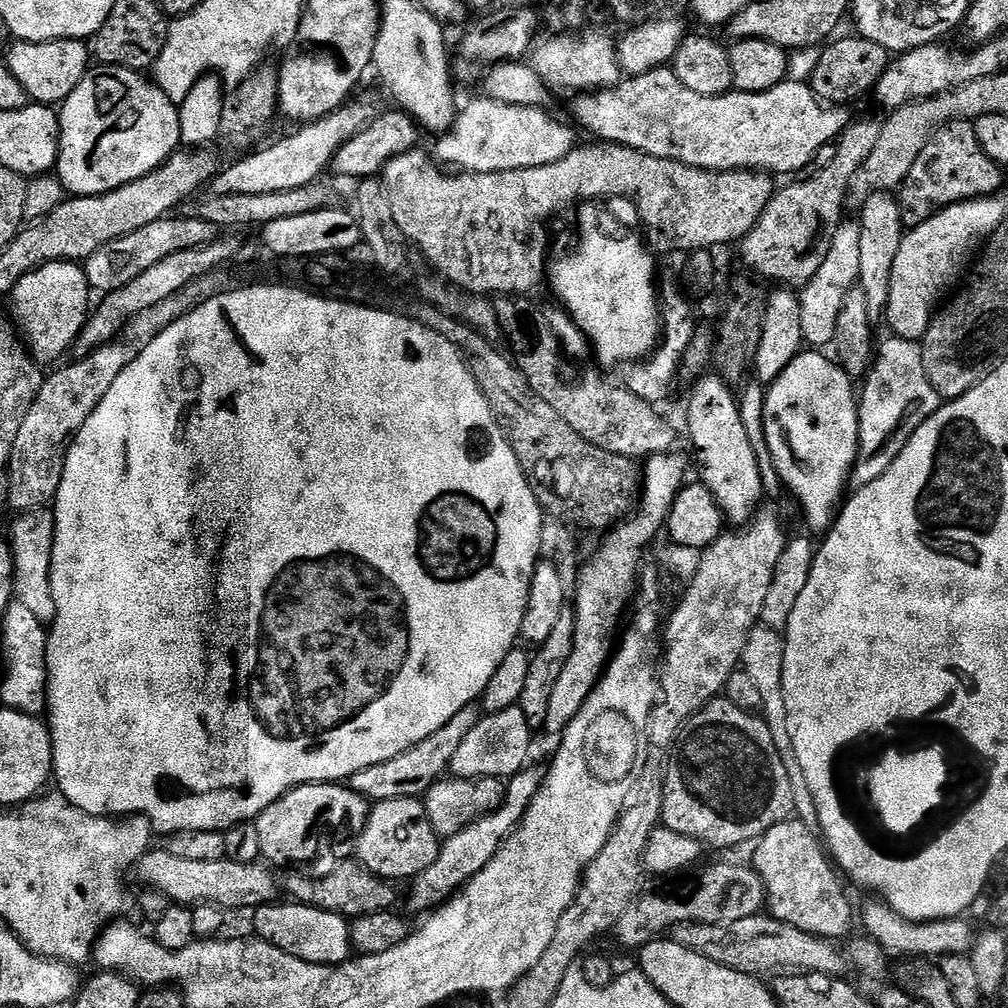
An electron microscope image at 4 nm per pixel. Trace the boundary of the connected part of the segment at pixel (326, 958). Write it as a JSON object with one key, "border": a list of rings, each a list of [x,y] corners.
{"border":[[[280,903],[261,904],[251,913],[255,939],[270,942],[270,946],[278,946],[278,950],[286,950],[286,954],[311,964],[345,964],[350,959],[353,955],[350,924],[345,917],[312,904]]]}

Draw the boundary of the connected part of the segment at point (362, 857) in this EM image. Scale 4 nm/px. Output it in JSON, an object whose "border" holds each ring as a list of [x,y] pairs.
{"border":[[[423,799],[381,800],[371,805],[366,826],[360,835],[355,837],[354,856],[363,864],[365,870],[375,876],[382,876],[389,882],[408,882],[430,866],[434,866],[441,843],[441,837],[437,836],[434,826],[430,826]]]}

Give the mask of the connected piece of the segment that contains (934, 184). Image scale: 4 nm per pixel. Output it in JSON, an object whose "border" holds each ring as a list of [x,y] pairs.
{"border":[[[952,120],[944,124],[928,140],[928,145],[918,154],[910,174],[898,189],[900,213],[905,229],[917,228],[931,216],[937,216],[941,208],[960,204],[964,200],[978,200],[982,196],[994,196],[1004,184],[1005,169],[986,156],[986,150],[978,146],[974,123]]]}

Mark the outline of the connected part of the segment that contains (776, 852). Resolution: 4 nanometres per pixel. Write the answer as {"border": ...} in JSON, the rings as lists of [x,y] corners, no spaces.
{"border":[[[789,818],[778,822],[769,832],[764,833],[755,848],[754,867],[764,883],[767,915],[786,922],[798,930],[809,932],[812,936],[819,936],[822,940],[840,942],[838,940],[851,930],[852,920],[854,924],[854,904],[852,908],[847,894],[844,893],[843,886],[840,885],[841,877],[838,875],[821,837],[817,833],[811,832],[804,825],[803,820]]]}

